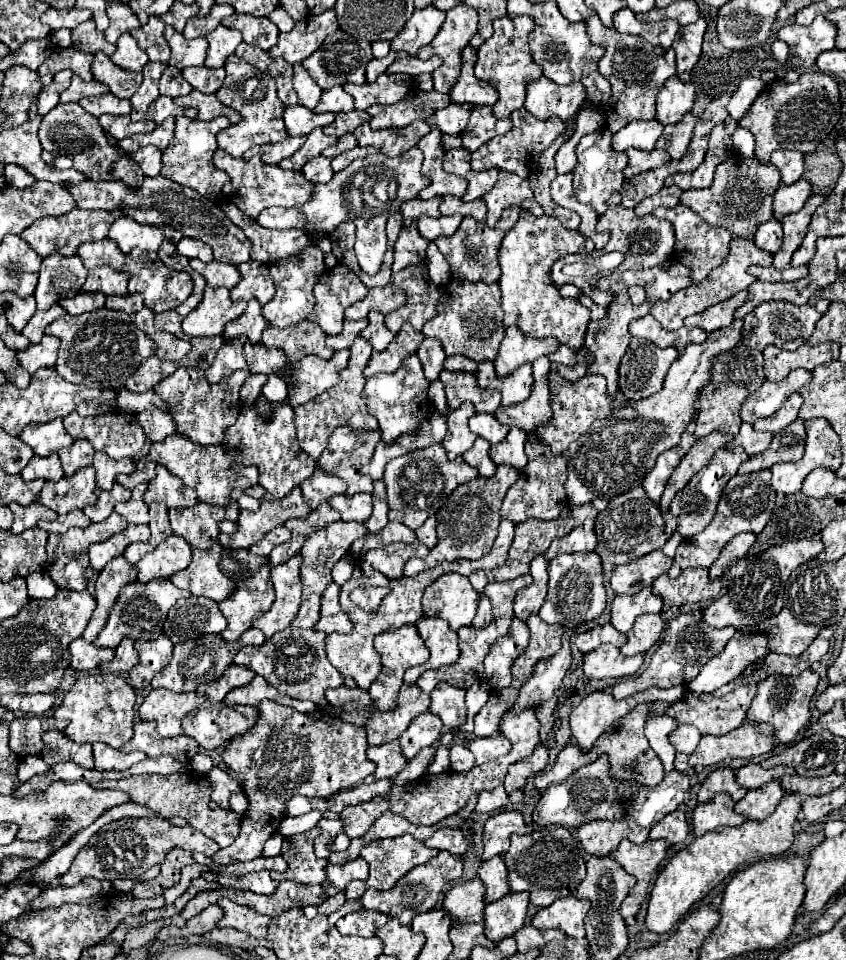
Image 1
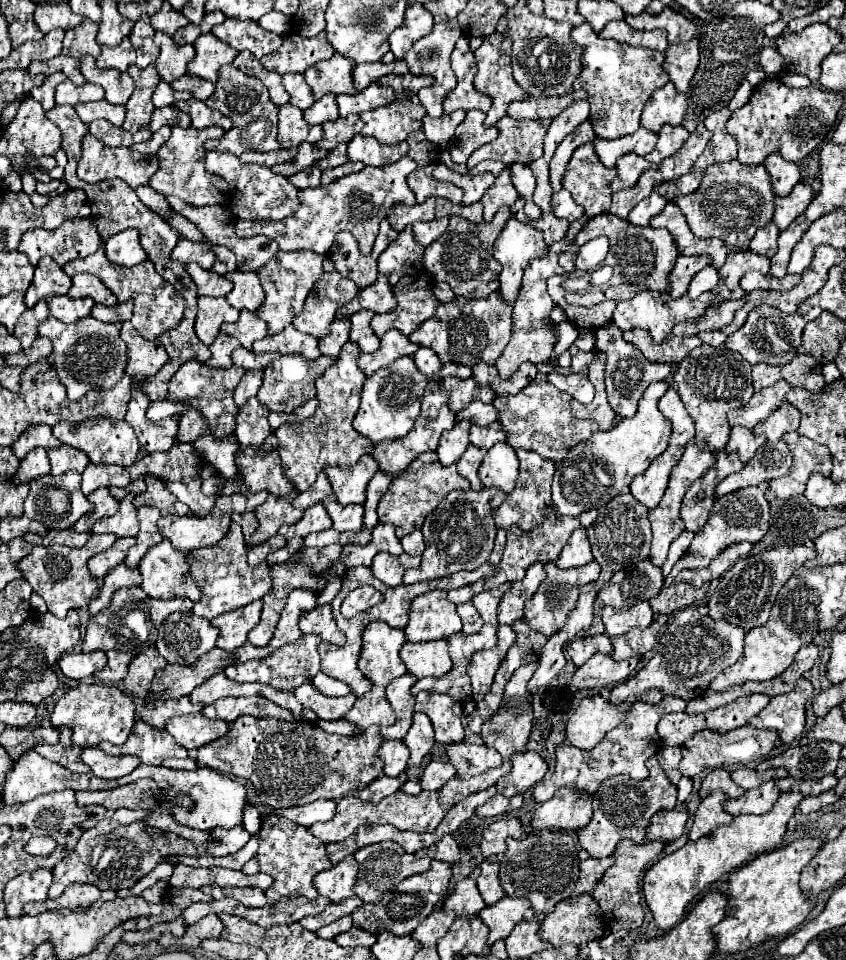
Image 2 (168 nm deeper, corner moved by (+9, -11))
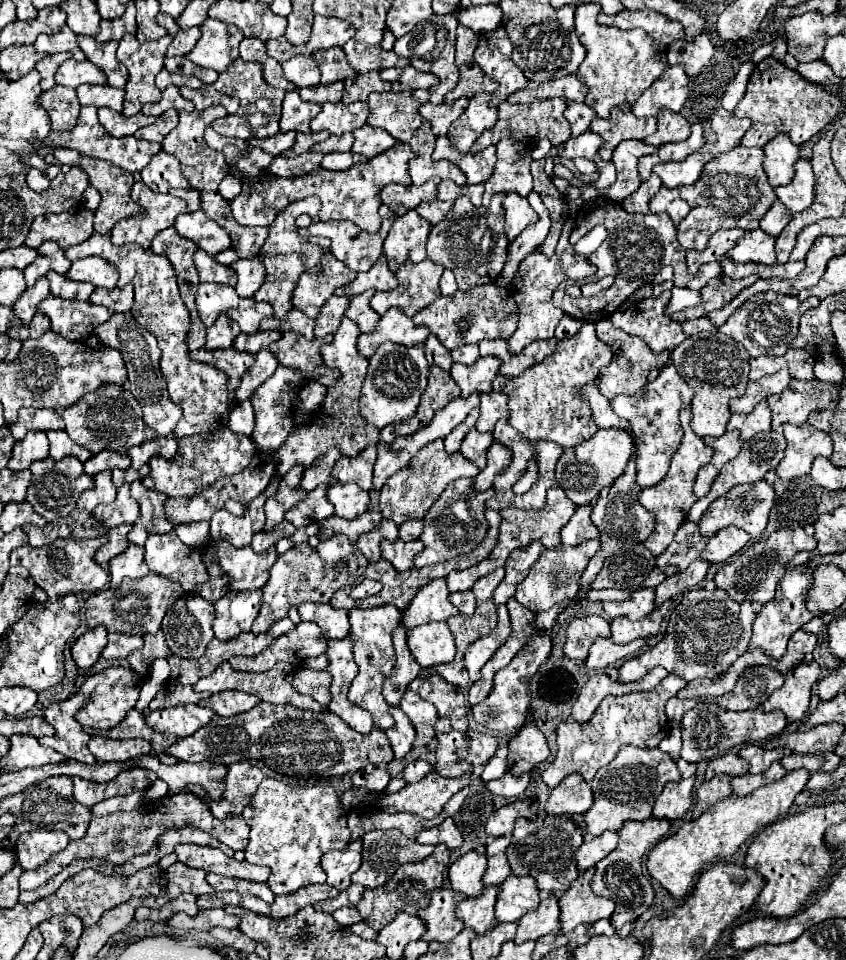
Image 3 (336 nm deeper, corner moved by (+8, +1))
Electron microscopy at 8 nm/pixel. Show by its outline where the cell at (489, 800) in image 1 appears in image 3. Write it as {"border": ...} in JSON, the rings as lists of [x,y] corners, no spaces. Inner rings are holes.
{"border":[[[505,772],[501,778],[487,782],[487,788],[493,794],[499,794],[503,798],[517,798],[519,794],[525,792],[525,788],[529,784],[529,778],[531,778],[529,772],[523,774],[523,776],[513,776],[511,772]]]}

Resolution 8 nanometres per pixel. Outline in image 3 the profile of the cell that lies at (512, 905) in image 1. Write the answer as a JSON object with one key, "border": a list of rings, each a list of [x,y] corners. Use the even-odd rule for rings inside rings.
{"border":[[[509,876],[499,890],[495,914],[499,922],[517,922],[539,904],[539,890],[531,876]]]}

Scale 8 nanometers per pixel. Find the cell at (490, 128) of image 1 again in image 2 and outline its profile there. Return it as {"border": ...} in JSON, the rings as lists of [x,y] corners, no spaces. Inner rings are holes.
{"border":[[[468,110],[466,120],[456,128],[454,140],[450,140],[448,144],[448,150],[454,162],[464,164],[476,148],[492,142],[498,136],[498,130],[494,126],[492,128],[484,126],[484,118],[486,118],[484,112]]]}

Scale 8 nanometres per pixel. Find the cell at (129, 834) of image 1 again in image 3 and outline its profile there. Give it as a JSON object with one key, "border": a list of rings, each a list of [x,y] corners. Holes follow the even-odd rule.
{"border":[[[175,794],[171,798],[163,798],[151,806],[151,810],[141,810],[141,812],[119,812],[117,816],[101,816],[97,820],[91,820],[87,834],[81,840],[71,840],[69,846],[57,854],[53,854],[45,864],[41,864],[35,870],[25,870],[19,878],[19,888],[21,890],[33,890],[45,884],[51,876],[61,872],[67,864],[71,864],[75,858],[109,858],[115,864],[123,864],[125,860],[137,856],[137,854],[147,854],[151,846],[155,844],[157,836],[165,832],[171,826],[181,826],[181,824],[195,824],[197,828],[205,830],[219,839],[223,844],[227,844],[233,850],[245,850],[249,842],[249,826],[241,816],[233,820],[233,824],[224,824],[213,816],[210,810],[205,808],[205,802],[193,794]]]}

